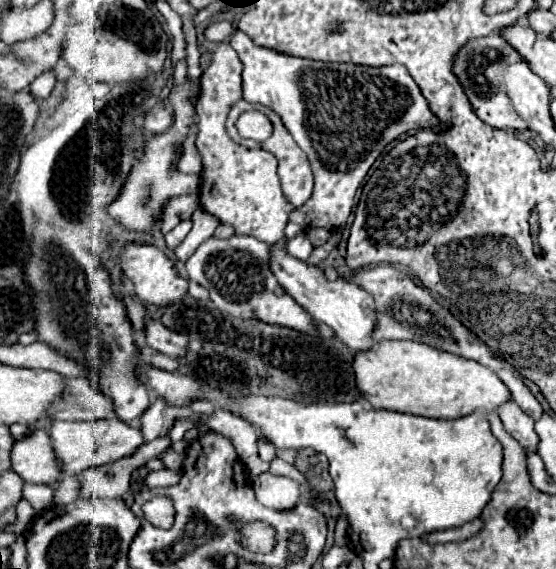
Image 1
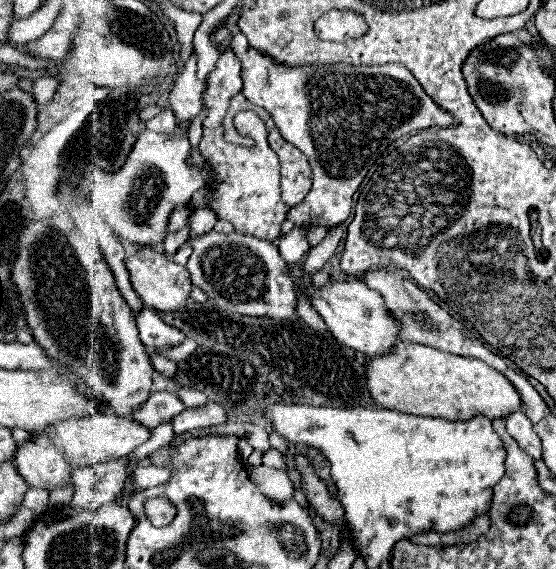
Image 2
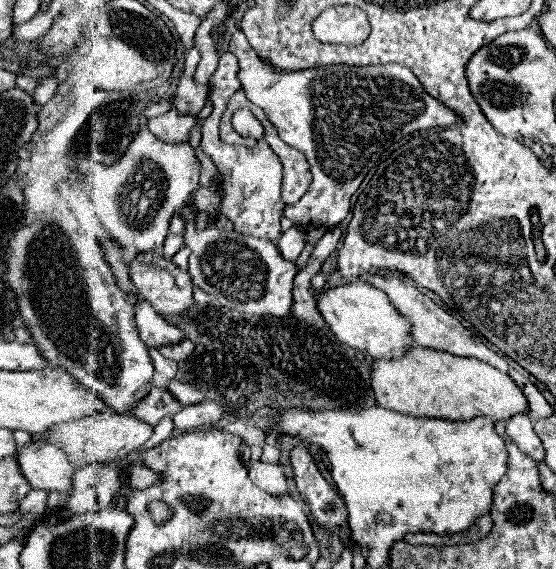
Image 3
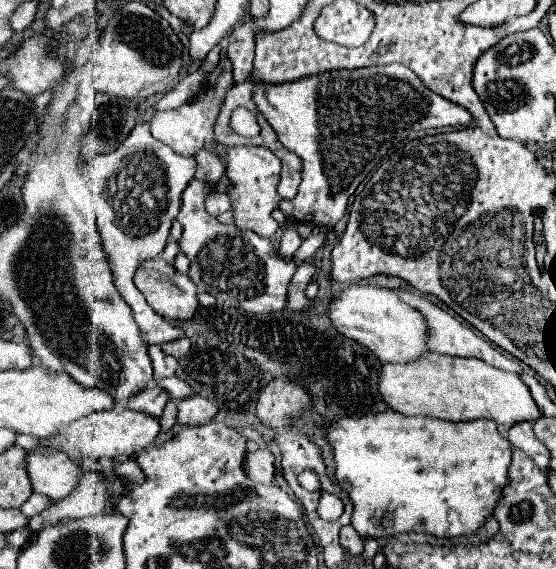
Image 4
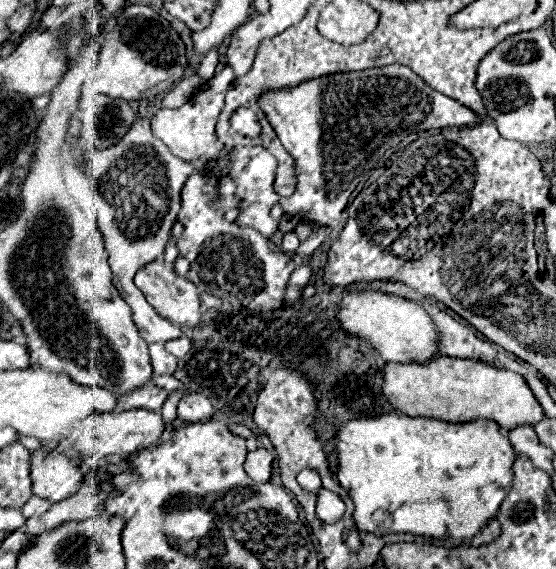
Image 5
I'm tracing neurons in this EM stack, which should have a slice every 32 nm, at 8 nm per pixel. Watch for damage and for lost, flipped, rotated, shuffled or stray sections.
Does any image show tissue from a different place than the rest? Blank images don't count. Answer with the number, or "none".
none

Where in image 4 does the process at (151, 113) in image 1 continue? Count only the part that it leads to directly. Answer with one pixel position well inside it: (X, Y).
(189, 129)

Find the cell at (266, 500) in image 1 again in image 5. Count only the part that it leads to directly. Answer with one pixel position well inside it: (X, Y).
(258, 467)

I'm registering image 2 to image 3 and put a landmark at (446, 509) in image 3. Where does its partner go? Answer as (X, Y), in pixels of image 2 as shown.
(446, 509)

